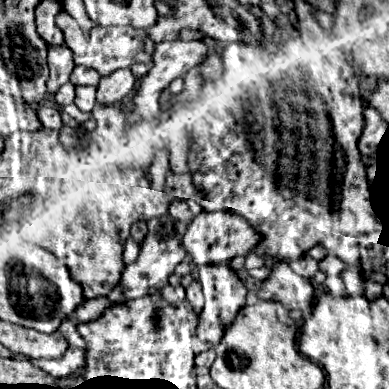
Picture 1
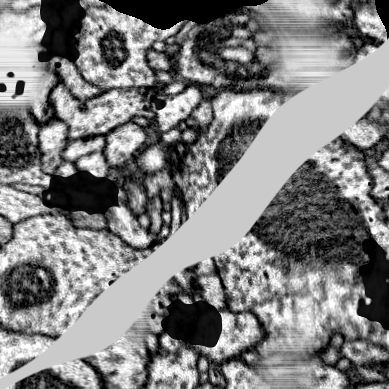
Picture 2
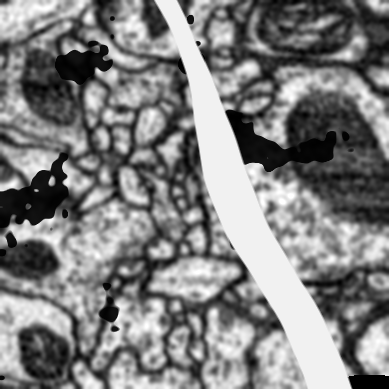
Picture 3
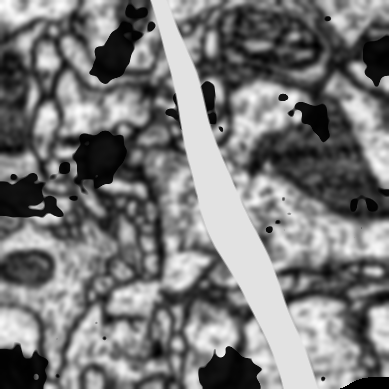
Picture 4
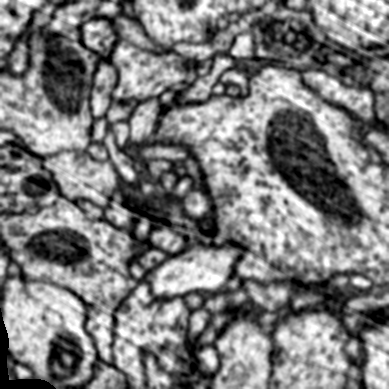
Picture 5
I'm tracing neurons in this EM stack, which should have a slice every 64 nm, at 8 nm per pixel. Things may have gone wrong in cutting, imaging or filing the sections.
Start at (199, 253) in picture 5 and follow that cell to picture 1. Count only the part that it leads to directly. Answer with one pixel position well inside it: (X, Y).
(210, 238)

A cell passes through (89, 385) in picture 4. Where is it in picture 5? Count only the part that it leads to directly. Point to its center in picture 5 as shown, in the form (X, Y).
(159, 383)

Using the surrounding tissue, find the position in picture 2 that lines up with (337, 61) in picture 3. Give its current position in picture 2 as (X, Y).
(264, 83)

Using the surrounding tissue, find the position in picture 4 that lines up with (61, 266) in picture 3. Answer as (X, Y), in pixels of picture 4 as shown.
(55, 276)

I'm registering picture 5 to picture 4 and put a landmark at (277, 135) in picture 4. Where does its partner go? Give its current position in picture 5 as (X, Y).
(287, 108)

